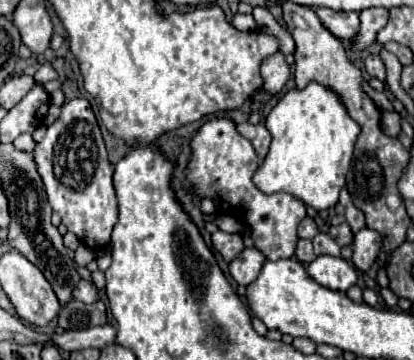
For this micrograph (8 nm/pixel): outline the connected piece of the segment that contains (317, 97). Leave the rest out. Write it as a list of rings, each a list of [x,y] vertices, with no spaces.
[[[311,82],[305,90],[289,90],[269,112],[265,126],[273,142],[253,174],[253,184],[263,194],[287,192],[315,210],[335,206],[359,136],[359,126],[347,116],[343,102],[331,90]]]

